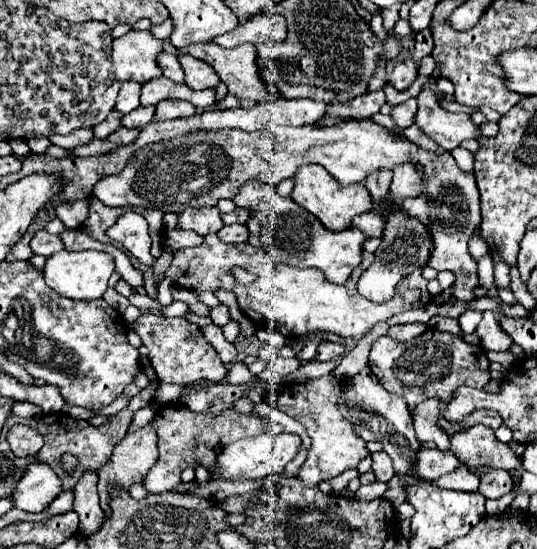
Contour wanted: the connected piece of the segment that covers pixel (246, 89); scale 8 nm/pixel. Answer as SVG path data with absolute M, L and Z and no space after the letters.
M214 41L210 43L194 43L182 49L176 49L178 55L192 55L196 59L206 61L208 65L214 67L214 71L218 73L218 77L226 83L228 91L240 99L252 99L252 101L264 101L270 99L270 95L266 95L266 87L262 87L262 79L258 79L258 65L254 63L256 59L256 47L246 43L246 45L238 45L234 49L224 49L220 45L216 45Z

